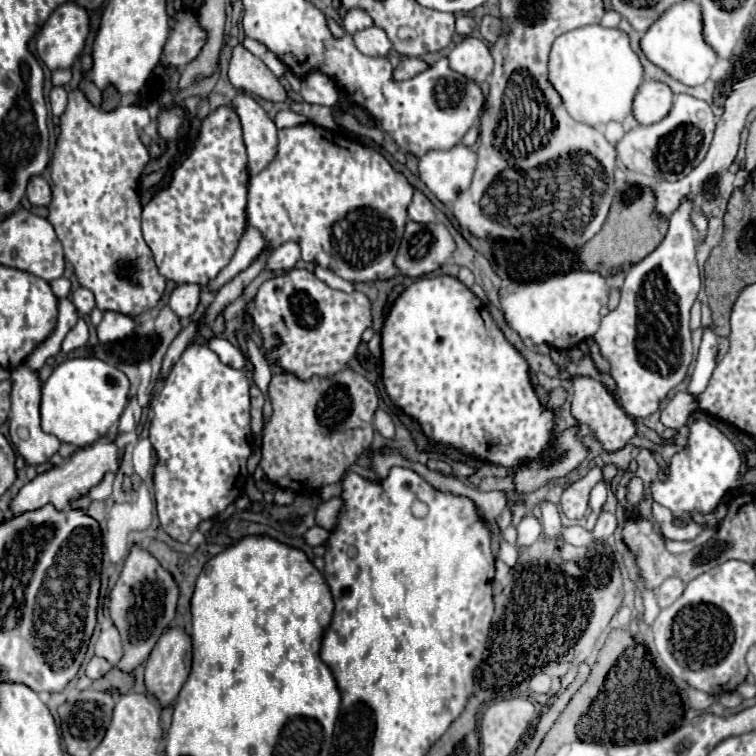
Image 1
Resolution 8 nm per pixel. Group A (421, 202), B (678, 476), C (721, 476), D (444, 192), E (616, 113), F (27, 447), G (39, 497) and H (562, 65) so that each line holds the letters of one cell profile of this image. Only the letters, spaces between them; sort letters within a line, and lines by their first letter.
A
B C
D
E H
F
G

